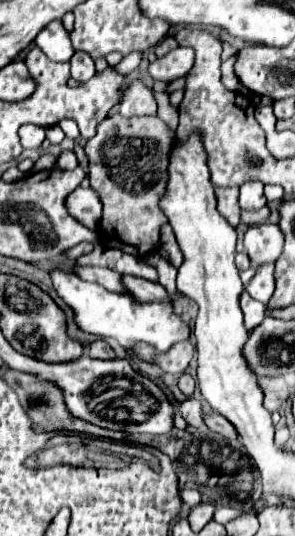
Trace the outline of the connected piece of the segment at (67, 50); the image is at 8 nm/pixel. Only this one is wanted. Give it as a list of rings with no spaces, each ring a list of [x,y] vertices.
[[[55,20],[49,26],[45,26],[41,30],[39,38],[35,38],[35,44],[53,62],[67,62],[73,56],[73,52],[75,52],[73,46],[71,46],[69,32],[65,30],[61,20]]]

